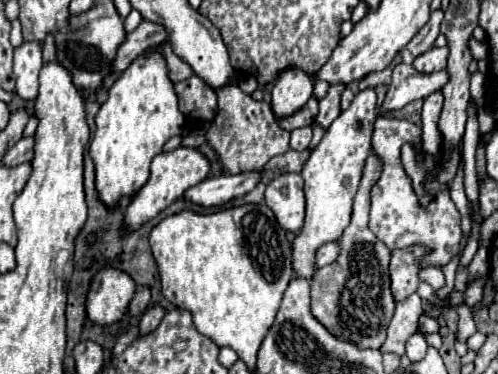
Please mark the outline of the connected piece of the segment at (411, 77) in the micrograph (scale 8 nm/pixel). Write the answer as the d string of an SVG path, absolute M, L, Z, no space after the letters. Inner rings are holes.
M398 64L398 66L394 66L392 84L388 86L388 92L380 106L380 112L400 110L402 106L406 106L414 100L424 100L428 94L442 90L442 86L446 82L448 82L448 70L420 74L414 66Z

